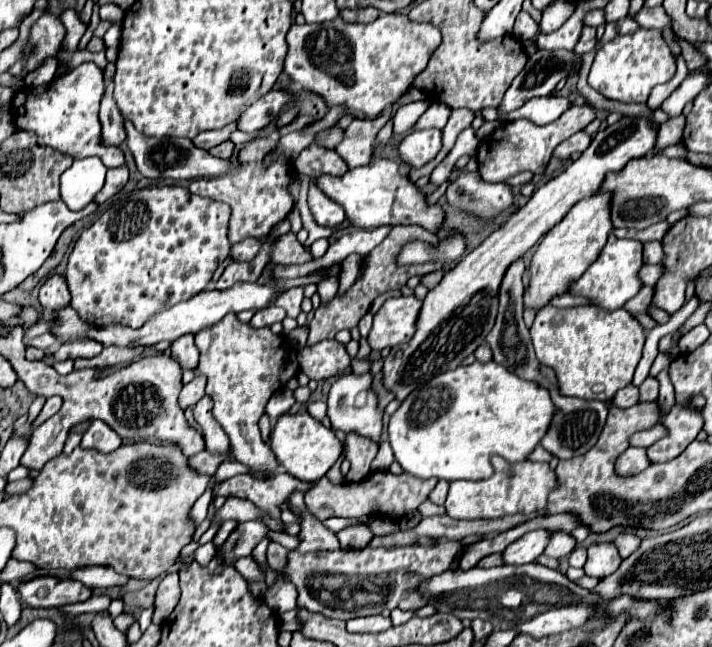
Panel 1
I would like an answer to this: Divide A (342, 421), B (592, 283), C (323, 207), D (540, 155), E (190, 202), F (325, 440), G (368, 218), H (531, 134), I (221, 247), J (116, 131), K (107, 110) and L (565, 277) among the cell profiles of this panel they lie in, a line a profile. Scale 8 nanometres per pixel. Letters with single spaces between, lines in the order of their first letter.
A
B
C
D H
E I
F
G
J K
L

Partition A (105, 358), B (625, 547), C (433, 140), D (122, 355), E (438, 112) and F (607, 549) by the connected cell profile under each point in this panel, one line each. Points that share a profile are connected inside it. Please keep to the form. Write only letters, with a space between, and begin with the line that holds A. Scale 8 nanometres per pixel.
A D
B
C
E
F

